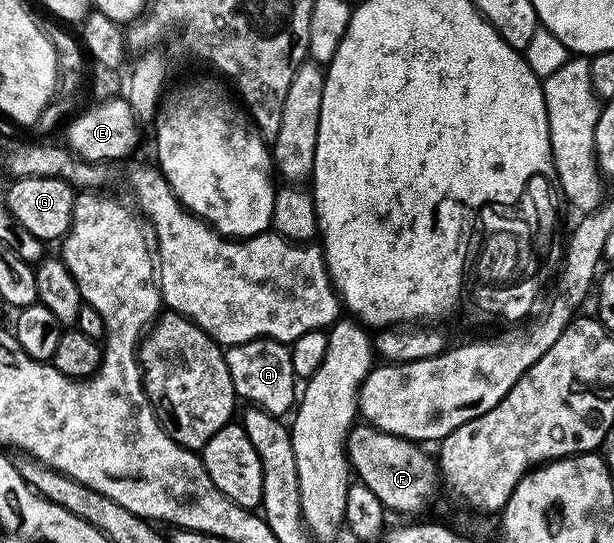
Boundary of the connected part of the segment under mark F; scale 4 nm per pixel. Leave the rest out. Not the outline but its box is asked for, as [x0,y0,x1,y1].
[346,424,440,514]

